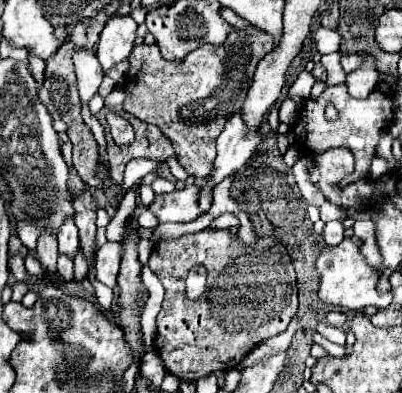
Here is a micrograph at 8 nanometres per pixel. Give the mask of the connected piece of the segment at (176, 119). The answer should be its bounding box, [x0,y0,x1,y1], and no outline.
[124,24,266,178]

